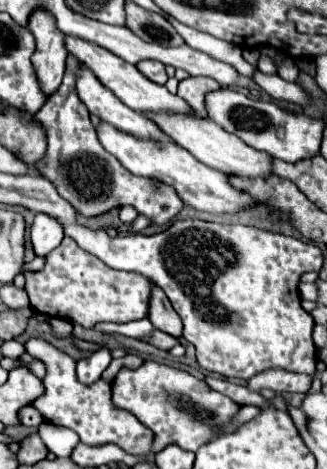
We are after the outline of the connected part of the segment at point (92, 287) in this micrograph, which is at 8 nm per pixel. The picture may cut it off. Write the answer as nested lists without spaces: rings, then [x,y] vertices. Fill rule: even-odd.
[[[64,238],[58,248],[46,256],[40,272],[26,272],[26,292],[34,312],[58,316],[84,328],[98,322],[132,322],[148,316],[148,300],[152,284],[134,272],[114,270],[102,260],[84,252],[72,238]]]

